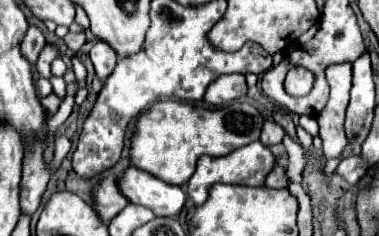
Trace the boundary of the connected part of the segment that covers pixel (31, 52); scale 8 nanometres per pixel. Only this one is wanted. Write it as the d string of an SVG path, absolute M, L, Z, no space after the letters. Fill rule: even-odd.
M30 25L25 38L23 38L23 42L20 44L23 56L27 60L31 60L31 64L35 64L35 60L39 56L39 50L43 48L43 44L45 43L46 40L41 30L34 25Z

